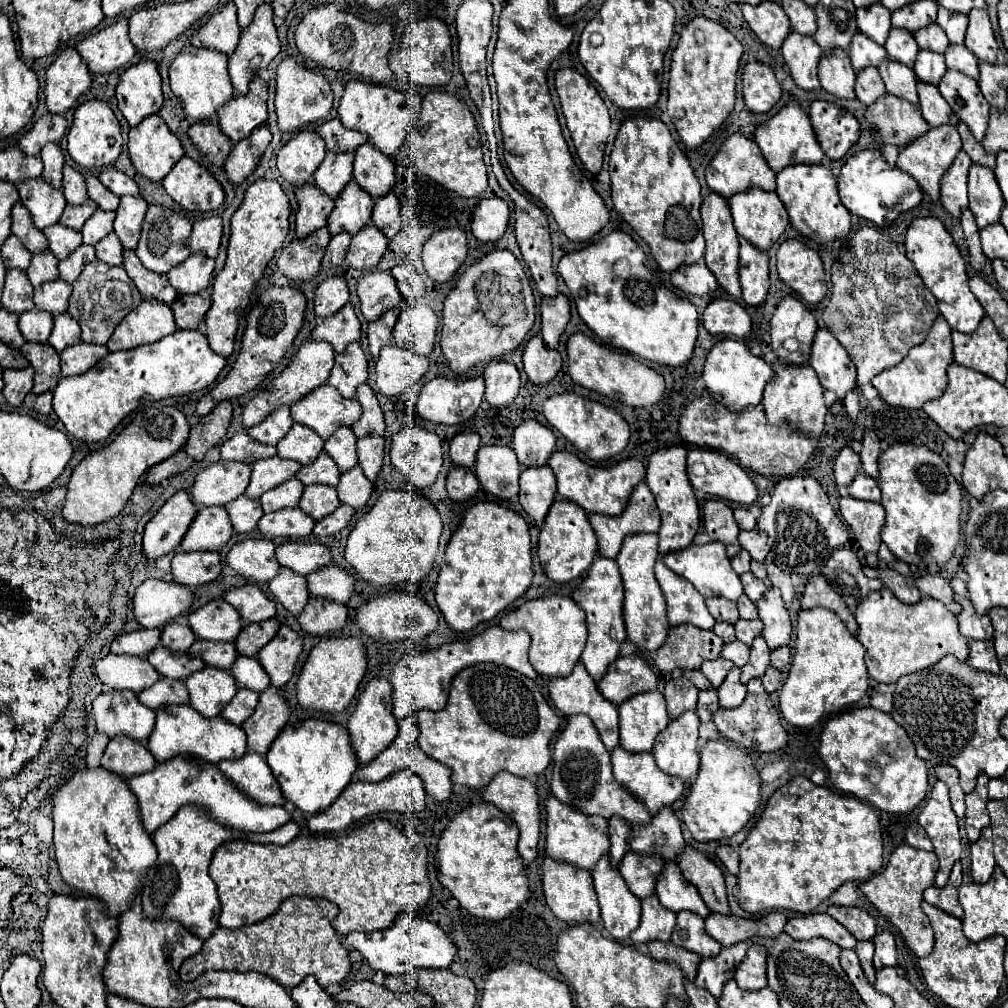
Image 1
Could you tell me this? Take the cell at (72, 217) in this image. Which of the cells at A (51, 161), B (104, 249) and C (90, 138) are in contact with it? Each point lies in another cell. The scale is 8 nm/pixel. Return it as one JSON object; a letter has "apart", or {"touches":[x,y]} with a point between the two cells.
{"A":"apart","B":"apart","C":"apart"}

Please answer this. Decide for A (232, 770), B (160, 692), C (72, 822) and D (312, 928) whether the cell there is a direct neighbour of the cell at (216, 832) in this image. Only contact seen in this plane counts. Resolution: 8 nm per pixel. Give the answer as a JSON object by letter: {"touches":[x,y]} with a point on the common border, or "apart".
{"A":"apart","B":"apart","C":{"touches":[153,863]},"D":{"touches":[211,933]}}

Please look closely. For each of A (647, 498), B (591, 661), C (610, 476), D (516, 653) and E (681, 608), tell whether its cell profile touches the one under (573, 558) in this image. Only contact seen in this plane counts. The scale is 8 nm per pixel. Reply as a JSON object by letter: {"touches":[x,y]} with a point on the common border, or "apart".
{"A":{"touches":[594,533]},"B":{"touches":[587,569]},"C":{"touches":[573,502]},"D":"apart","E":"apart"}

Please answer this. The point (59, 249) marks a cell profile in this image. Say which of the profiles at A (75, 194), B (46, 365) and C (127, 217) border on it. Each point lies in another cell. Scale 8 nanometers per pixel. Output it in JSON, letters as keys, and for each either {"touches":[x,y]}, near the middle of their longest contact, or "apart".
{"A":"apart","B":"apart","C":"apart"}

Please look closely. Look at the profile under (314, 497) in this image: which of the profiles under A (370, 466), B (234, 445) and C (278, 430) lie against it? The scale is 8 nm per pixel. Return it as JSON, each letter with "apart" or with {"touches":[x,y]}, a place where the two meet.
{"A":"apart","B":"apart","C":"apart"}

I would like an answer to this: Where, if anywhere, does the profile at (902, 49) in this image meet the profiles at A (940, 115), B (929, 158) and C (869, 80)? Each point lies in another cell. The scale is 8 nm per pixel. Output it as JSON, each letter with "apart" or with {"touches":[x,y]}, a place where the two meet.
{"A":"apart","B":"apart","C":"apart"}

